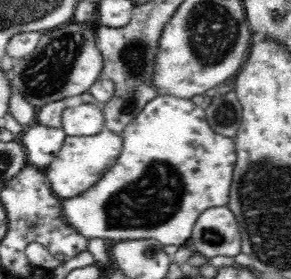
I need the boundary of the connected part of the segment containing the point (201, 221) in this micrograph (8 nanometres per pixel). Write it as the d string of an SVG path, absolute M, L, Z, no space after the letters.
M228 205L206 209L199 214L190 238L189 247L208 258L238 256L241 232L237 218Z

